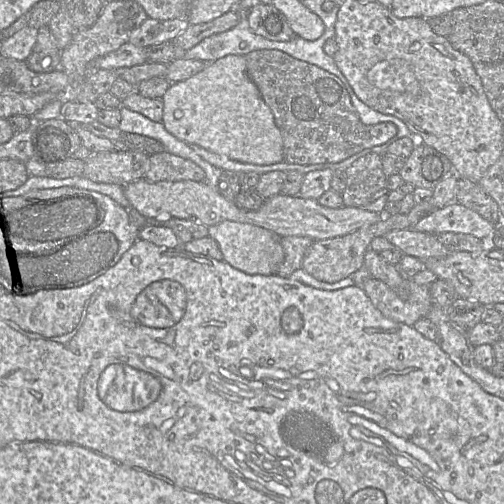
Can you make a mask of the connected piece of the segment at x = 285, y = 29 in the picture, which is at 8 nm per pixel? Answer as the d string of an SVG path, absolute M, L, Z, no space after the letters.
M258 4L248 13L250 29L272 41L290 41L296 35L286 17L273 5Z

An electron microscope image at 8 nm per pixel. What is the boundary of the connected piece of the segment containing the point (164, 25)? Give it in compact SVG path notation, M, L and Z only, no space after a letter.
M147 18L133 33L129 42L135 46L147 48L172 41L184 32L189 25L187 18L169 20Z

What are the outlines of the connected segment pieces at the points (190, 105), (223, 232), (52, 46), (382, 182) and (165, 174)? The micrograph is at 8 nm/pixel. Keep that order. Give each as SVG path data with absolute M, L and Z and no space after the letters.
M228 55L206 63L206 67L196 75L184 81L171 83L162 97L162 102L162 124L169 133L187 144L198 145L243 163L270 165L284 160L282 134L275 124L271 109L247 74L245 56Z
M224 221L208 229L208 236L217 242L223 261L246 274L275 275L284 261L280 237L268 229L234 221Z
M48 26L38 28L38 37L26 63L37 73L61 69L61 52Z
M366 154L346 168L346 188L342 193L348 207L364 208L381 190L386 189L387 177L382 167L382 155Z
M163 152L149 156L149 167L144 179L149 182L182 180L203 182L205 172L189 159Z

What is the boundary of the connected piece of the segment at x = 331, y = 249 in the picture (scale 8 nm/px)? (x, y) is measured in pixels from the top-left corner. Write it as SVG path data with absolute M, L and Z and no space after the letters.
M429 200L416 204L408 214L389 215L383 213L383 218L371 225L344 236L317 240L306 251L302 260L302 269L317 280L334 283L354 275L364 265L364 256L372 240L393 230L412 229L422 218L438 208L434 208Z

